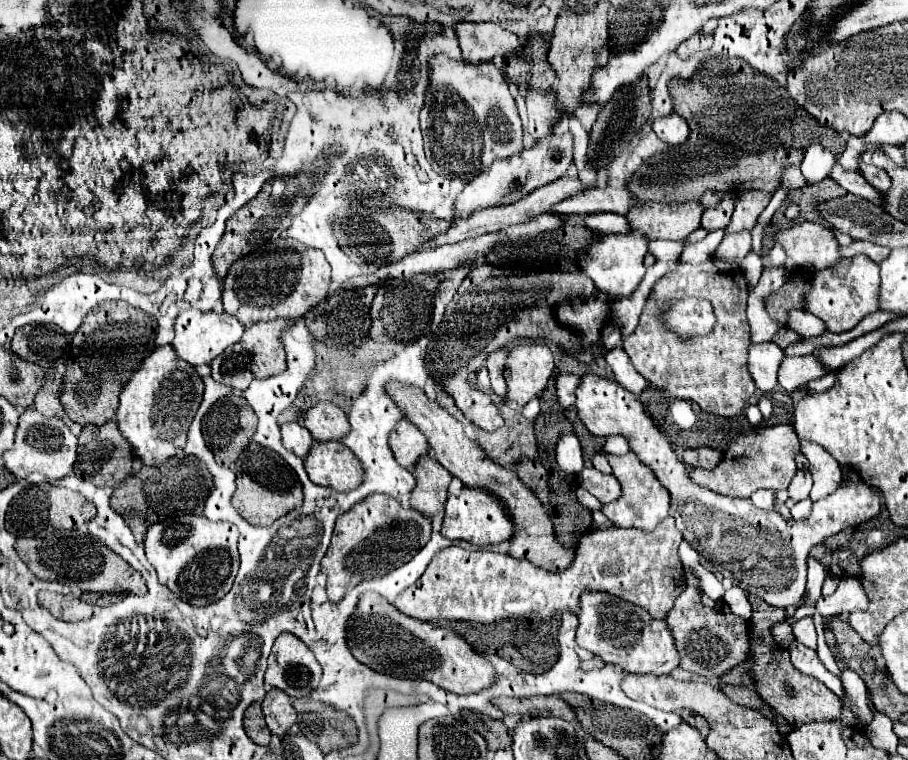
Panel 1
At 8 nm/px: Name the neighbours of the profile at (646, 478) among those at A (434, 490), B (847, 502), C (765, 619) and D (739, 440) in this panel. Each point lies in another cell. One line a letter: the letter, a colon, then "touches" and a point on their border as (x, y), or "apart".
A: apart
B: touches (655, 476)
C: apart
D: apart

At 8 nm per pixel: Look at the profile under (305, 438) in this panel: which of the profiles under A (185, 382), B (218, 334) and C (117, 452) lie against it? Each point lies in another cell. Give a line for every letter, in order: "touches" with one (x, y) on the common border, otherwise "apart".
A: apart
B: apart
C: apart

